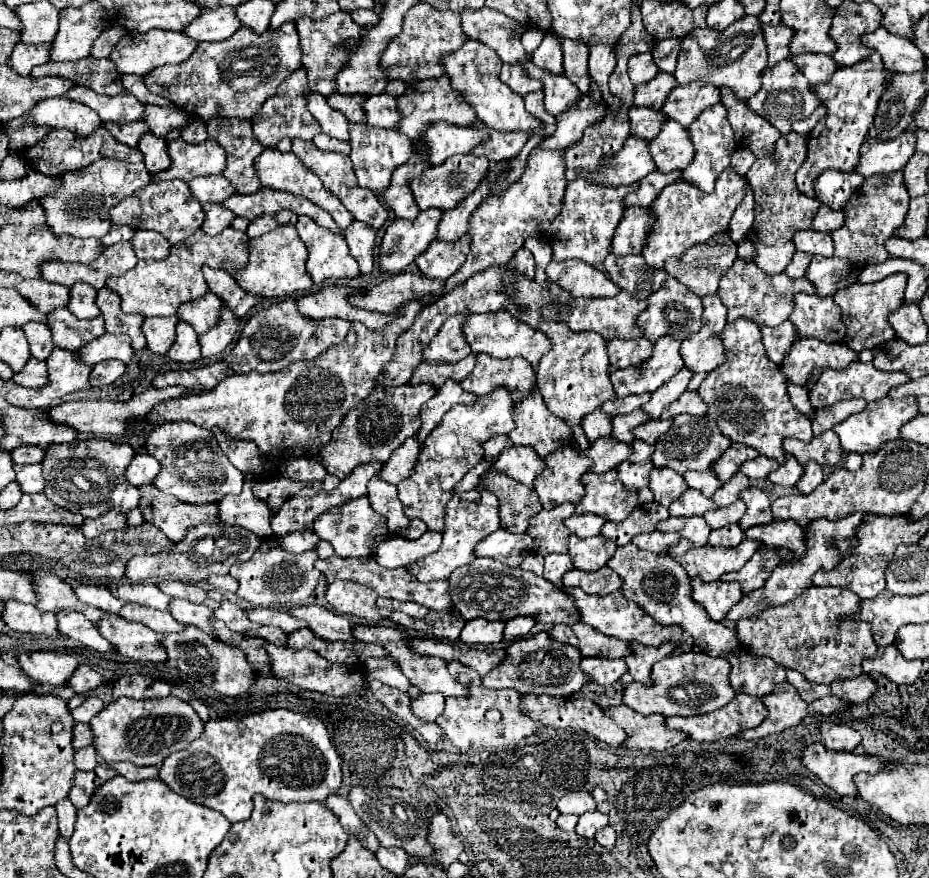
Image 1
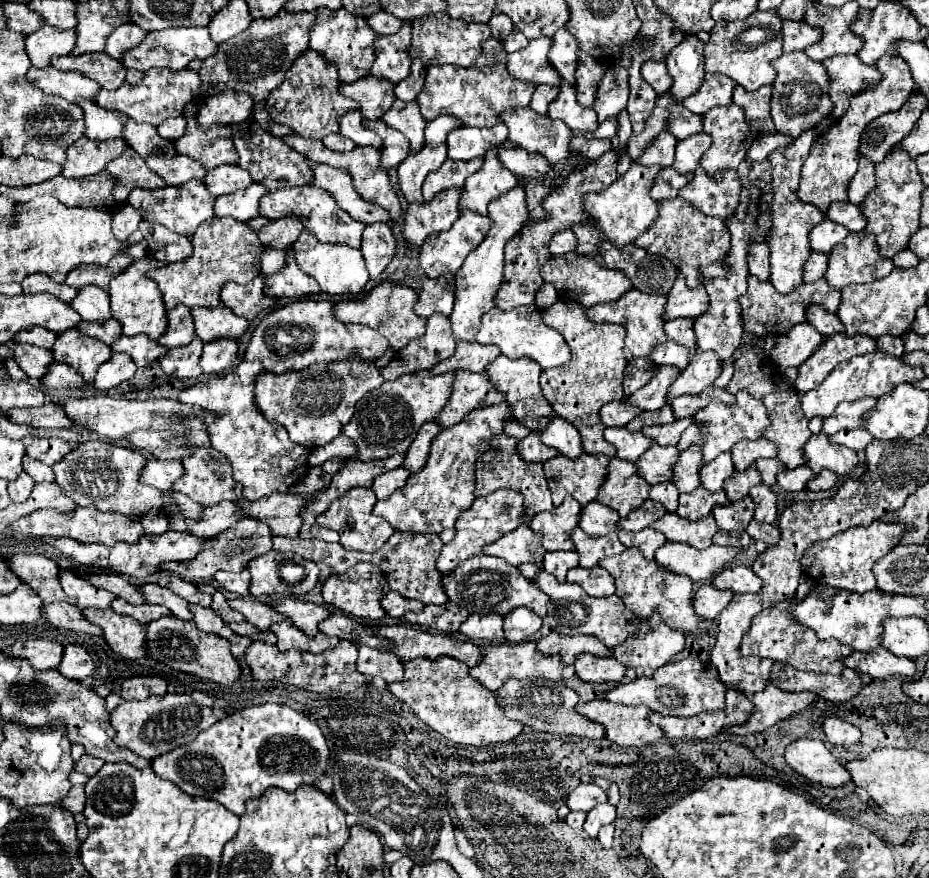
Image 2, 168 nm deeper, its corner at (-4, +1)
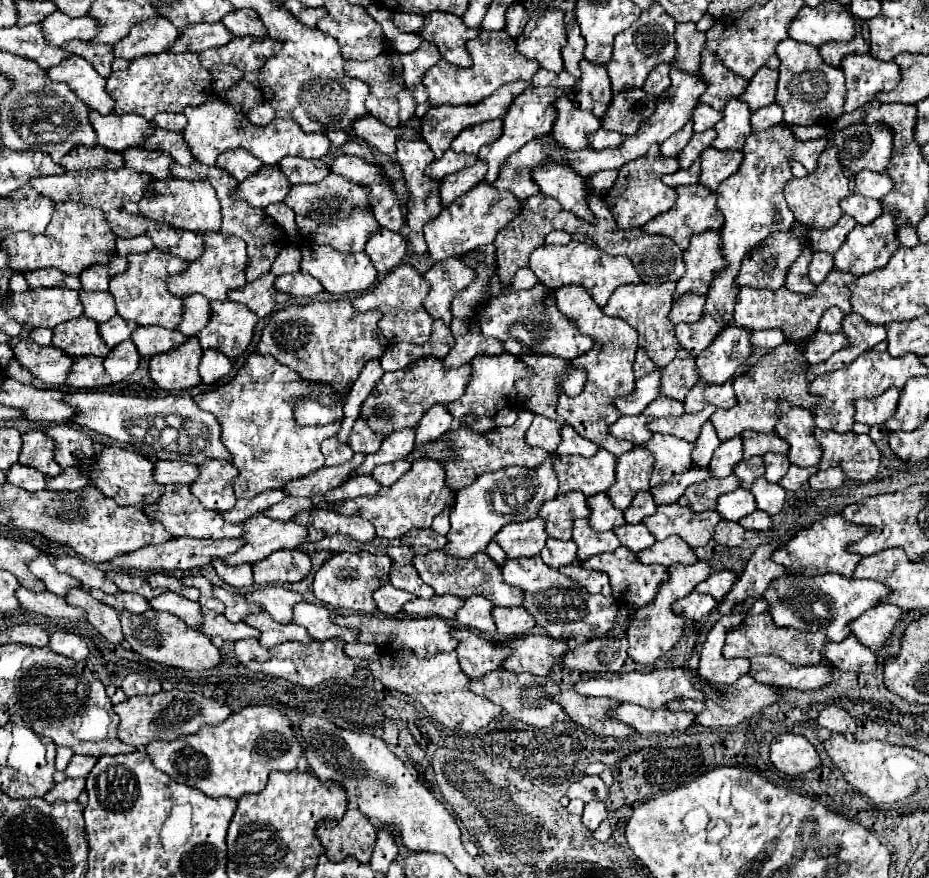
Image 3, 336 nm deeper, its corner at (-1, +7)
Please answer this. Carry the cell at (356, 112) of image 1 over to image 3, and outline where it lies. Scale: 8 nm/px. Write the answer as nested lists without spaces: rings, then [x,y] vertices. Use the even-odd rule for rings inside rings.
[[[386,46],[380,56],[368,60],[368,62],[356,62],[356,60],[346,60],[344,70],[348,76],[364,80],[372,94],[378,98],[388,98],[394,96],[396,92],[404,90],[404,80],[402,80],[402,64],[400,64],[400,54]]]

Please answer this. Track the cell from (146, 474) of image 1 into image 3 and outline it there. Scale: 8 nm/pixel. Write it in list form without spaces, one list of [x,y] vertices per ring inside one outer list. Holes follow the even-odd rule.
[[[182,460],[176,462],[156,462],[154,480],[158,484],[194,484],[200,470],[196,464],[188,464]]]

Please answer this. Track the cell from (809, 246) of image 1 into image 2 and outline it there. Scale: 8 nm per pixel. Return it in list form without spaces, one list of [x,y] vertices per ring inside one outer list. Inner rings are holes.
[[[823,218],[823,222],[819,222],[809,234],[811,250],[829,254],[835,244],[839,244],[839,242],[843,242],[843,238],[847,238],[847,234],[849,234],[849,230],[845,226],[839,226],[835,222],[829,222],[827,218]]]

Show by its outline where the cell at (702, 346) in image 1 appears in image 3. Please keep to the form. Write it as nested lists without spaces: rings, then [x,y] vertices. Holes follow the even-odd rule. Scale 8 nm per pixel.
[[[778,124],[776,128],[768,128],[764,132],[752,132],[746,138],[744,144],[744,160],[742,166],[738,168],[738,172],[734,176],[730,176],[728,180],[724,180],[718,186],[718,208],[724,214],[724,228],[722,228],[722,248],[728,260],[728,268],[724,272],[720,272],[716,276],[716,280],[710,286],[708,298],[706,298],[706,306],[704,306],[704,314],[722,318],[726,326],[732,324],[732,312],[734,312],[734,300],[738,294],[738,286],[734,282],[738,270],[740,270],[740,262],[742,258],[752,250],[752,246],[756,246],[760,240],[768,238],[772,232],[784,232],[788,228],[792,228],[790,224],[796,222],[796,218],[792,216],[792,210],[786,204],[784,198],[784,186],[788,184],[792,176],[792,166],[790,162],[796,160],[800,162],[804,168],[808,168],[808,172],[812,174],[820,152],[824,152],[824,148],[828,148],[830,142],[824,138],[818,140],[808,140],[808,142],[800,142],[792,136],[792,130],[788,124]],[[778,208],[782,212],[782,222],[774,222],[774,214],[772,210]]]

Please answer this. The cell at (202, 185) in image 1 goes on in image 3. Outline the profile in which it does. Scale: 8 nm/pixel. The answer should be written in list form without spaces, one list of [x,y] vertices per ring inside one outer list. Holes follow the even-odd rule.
[[[244,148],[220,154],[216,164],[226,172],[230,172],[238,182],[246,180],[250,174],[256,174],[262,168],[262,160],[258,160],[256,156],[252,156],[252,152]]]

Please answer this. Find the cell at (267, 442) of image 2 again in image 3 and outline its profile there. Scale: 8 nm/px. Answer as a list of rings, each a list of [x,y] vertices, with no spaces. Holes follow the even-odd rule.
[[[252,354],[232,382],[194,398],[196,404],[212,412],[222,426],[222,442],[232,452],[232,464],[240,472],[234,482],[238,498],[252,498],[270,488],[284,488],[290,480],[324,466],[320,442],[336,436],[340,424],[300,428],[294,420],[294,404],[304,396],[312,396],[320,404],[332,404],[332,400],[336,400],[334,388],[322,382],[310,382],[270,356]]]

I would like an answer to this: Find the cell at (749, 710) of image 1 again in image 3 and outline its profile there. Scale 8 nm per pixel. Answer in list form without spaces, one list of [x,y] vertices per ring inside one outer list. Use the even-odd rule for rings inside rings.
[[[618,704],[608,710],[608,716],[616,722],[628,724],[638,734],[672,734],[694,722],[692,712],[672,712],[668,708],[648,710],[636,704]]]

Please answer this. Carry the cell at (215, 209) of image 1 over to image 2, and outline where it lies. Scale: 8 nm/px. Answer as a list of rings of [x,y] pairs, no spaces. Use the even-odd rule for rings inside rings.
[[[251,184],[247,190],[239,190],[235,194],[225,194],[215,200],[215,216],[225,218],[231,216],[239,222],[259,216],[259,198],[267,194],[267,188],[261,184]]]

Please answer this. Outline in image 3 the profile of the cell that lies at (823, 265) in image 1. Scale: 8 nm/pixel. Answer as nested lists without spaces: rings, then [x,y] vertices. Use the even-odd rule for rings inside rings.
[[[884,212],[872,224],[868,224],[868,226],[856,224],[856,228],[850,230],[842,248],[834,254],[834,266],[838,270],[852,272],[854,276],[862,276],[872,270],[884,268],[888,264],[888,260],[892,258],[892,254],[898,250],[898,246],[900,246],[900,240],[896,236],[896,222],[892,220],[892,216],[888,216],[888,212]]]

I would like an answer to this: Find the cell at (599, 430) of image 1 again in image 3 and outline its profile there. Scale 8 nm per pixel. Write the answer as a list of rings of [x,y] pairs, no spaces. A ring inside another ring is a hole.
[[[660,370],[636,380],[636,388],[628,398],[618,398],[616,408],[620,414],[640,414],[652,400],[660,396]]]

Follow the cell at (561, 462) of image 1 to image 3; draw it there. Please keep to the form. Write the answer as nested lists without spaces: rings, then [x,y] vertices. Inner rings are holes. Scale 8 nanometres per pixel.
[[[598,450],[592,458],[556,456],[554,468],[560,480],[560,494],[578,490],[588,498],[598,492],[608,492],[616,482],[616,456],[606,450]]]

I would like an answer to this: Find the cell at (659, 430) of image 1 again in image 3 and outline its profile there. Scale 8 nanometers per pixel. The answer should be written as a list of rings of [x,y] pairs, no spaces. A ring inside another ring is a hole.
[[[708,406],[708,408],[704,408],[698,414],[682,414],[682,416],[670,416],[670,418],[656,418],[656,420],[650,420],[648,428],[652,432],[658,432],[658,434],[670,434],[670,436],[684,438],[686,442],[696,442],[702,424],[712,416],[714,410],[716,408]]]

